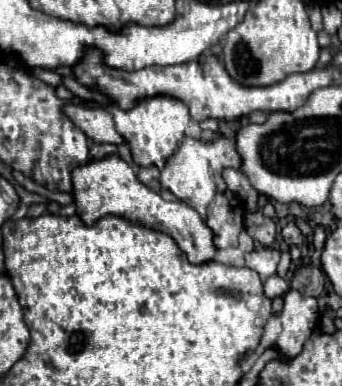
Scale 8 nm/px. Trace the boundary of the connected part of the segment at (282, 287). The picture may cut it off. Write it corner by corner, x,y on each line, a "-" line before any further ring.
271,275
265,283
263,283
263,293
267,295
267,297
281,297
283,293
287,293
287,289
289,289
289,285
287,285
287,281
285,279
281,279
281,277
277,277
277,275

